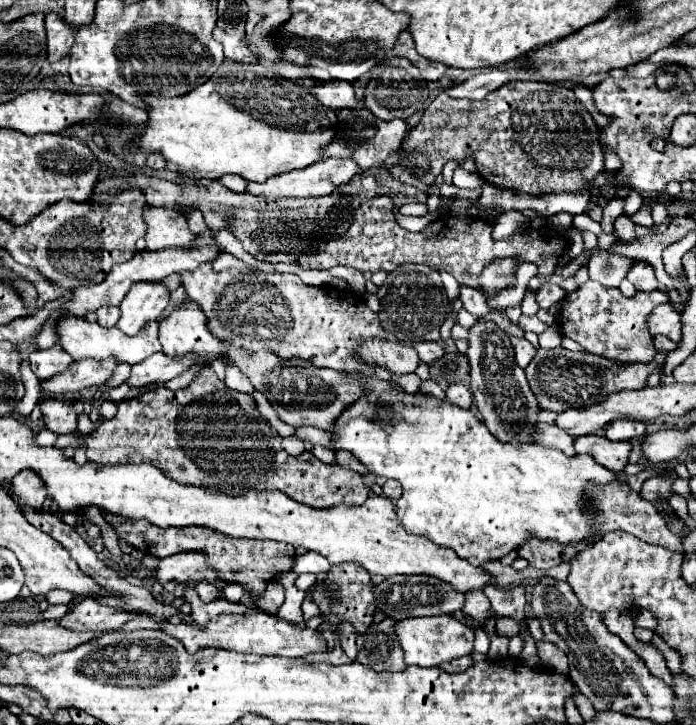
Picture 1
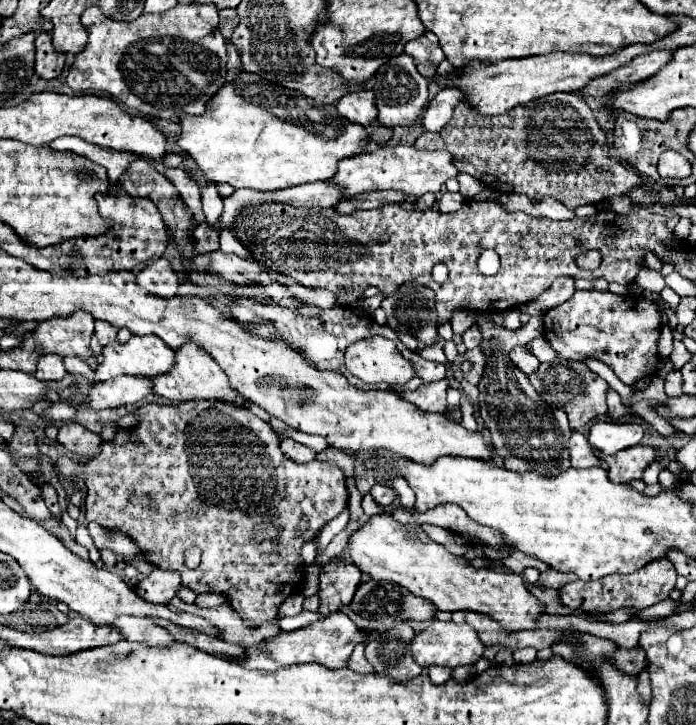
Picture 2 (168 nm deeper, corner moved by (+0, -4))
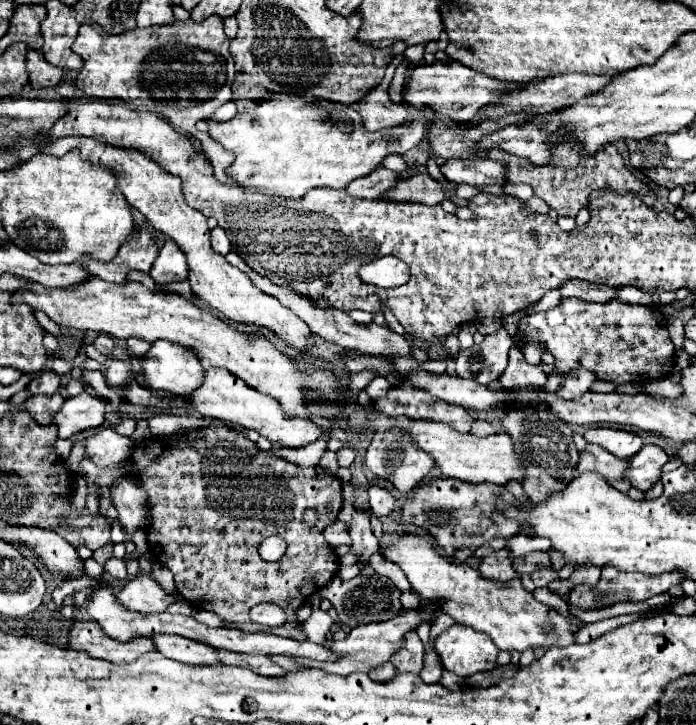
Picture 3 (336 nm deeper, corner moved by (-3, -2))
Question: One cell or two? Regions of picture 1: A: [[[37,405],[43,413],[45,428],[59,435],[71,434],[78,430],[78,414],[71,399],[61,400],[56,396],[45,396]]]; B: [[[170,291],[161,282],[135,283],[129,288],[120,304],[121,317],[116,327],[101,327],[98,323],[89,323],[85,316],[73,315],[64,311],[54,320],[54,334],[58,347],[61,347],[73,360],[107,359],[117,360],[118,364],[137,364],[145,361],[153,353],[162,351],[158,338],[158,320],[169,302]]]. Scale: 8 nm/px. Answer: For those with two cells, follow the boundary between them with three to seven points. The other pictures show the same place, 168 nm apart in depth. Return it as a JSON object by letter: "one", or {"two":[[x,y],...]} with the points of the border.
{"A":"one","B":{"two":[[157,321],[150,320],[136,334],[131,336],[116,328]]}}

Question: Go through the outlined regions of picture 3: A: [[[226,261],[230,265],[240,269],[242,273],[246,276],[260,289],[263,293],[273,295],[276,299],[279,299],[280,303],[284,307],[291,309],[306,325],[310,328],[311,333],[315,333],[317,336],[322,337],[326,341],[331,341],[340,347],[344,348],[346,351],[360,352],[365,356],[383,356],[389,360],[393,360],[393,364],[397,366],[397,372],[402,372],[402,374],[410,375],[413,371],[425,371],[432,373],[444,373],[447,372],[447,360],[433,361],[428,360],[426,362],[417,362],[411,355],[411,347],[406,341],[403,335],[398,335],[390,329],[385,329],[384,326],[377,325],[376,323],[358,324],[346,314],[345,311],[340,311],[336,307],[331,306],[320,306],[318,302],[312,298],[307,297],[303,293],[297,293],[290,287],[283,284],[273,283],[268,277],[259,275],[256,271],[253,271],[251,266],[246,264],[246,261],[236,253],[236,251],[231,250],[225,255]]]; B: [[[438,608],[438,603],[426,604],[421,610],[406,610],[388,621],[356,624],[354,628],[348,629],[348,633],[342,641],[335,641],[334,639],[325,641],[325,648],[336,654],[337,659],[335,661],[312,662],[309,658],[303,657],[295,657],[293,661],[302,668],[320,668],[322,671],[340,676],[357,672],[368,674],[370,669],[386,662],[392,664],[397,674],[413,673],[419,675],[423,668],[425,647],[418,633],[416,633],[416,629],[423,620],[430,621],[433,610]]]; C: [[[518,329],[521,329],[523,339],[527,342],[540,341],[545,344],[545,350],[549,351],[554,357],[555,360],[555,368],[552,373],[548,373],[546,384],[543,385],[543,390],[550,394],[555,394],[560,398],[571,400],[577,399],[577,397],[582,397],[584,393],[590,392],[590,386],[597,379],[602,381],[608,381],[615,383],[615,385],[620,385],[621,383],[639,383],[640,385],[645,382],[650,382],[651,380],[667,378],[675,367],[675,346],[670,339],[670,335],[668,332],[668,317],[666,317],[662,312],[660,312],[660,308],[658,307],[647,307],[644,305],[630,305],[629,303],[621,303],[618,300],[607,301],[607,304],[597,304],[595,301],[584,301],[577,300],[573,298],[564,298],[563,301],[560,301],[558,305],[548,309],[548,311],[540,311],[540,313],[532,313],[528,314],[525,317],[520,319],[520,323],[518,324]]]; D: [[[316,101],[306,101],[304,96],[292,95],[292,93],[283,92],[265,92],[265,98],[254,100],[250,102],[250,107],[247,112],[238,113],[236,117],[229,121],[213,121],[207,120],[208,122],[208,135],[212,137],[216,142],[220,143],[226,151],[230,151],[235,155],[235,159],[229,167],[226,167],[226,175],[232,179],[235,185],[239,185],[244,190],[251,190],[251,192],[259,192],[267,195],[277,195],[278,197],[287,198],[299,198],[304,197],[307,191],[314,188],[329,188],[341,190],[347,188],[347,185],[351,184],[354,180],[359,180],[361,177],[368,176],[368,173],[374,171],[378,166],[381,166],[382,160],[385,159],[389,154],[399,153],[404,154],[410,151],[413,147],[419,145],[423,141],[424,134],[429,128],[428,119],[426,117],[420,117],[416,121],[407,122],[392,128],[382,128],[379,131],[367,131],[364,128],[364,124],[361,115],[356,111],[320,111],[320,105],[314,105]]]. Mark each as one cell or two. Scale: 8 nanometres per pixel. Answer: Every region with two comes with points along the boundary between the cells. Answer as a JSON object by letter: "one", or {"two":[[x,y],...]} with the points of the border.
{"A":"one","B":{"two":[[415,630],[411,629],[403,637],[400,647],[391,655],[389,661]]},"C":{"two":[[555,368],[565,372],[572,371],[576,367],[583,367],[592,371],[597,378]]},"D":"one"}

